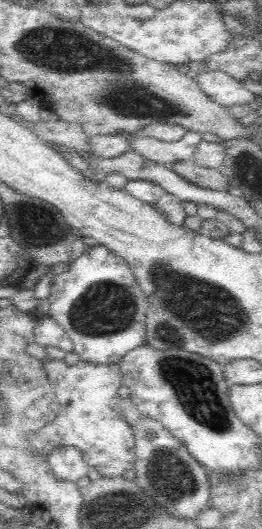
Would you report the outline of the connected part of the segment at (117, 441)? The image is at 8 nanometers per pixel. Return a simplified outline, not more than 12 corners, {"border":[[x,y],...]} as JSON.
{"border":[[42,360],[60,401],[32,441],[76,445],[104,477],[134,467],[117,363]]}

